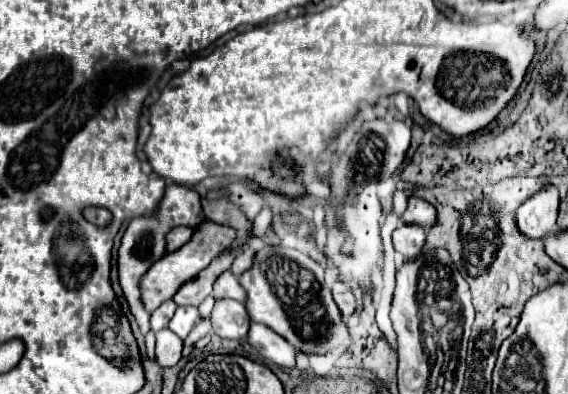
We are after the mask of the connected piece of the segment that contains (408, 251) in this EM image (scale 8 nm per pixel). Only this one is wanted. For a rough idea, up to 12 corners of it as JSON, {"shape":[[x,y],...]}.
{"shape":[[402,223],[392,233],[394,249],[402,257],[422,251],[422,227]]}

